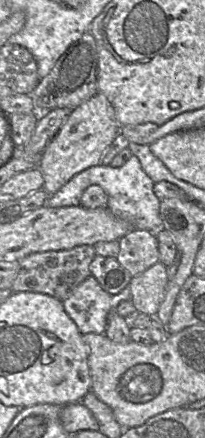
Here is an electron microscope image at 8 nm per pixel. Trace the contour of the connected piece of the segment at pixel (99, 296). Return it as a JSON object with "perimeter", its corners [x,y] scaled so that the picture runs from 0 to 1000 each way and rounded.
{"perimeter":[[[439,628],[302,692],[400,765],[512,763],[541,708],[541,680],[546,674]]]}

